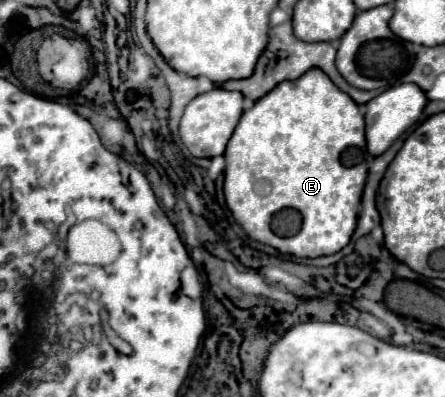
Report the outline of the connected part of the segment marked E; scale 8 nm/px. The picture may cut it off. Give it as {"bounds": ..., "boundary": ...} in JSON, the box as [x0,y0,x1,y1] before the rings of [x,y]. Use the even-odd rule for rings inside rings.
{"bounds":[224,68,368,258],"boundary":[[[312,68],[312,72],[306,72],[300,80],[278,84],[242,114],[224,152],[226,206],[242,230],[256,242],[300,258],[336,254],[350,242],[356,228],[360,196],[368,174],[364,156],[364,116],[360,114],[358,104],[350,96],[344,96],[344,92],[340,92],[324,72]],[[284,208],[298,210],[302,216],[300,232],[294,236],[278,236],[270,228],[273,216]]]}

